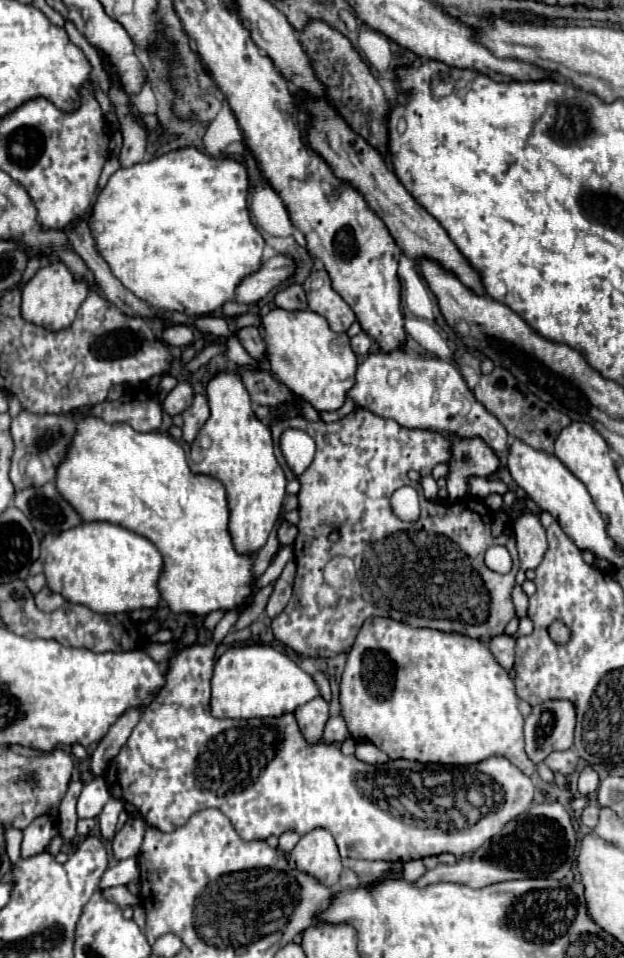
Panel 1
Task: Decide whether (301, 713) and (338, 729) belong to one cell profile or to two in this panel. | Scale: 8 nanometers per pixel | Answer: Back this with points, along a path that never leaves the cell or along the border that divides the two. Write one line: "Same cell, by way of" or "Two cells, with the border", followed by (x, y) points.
Two cells, with the border (325, 742), (325, 740), (323, 739), (325, 725), (328, 723), (328, 720), (331, 718), (331, 716)

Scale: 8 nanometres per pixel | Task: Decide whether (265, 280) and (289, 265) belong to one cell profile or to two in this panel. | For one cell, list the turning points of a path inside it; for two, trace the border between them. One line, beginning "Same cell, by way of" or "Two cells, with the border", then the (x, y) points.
Same cell, by way of (277, 274)

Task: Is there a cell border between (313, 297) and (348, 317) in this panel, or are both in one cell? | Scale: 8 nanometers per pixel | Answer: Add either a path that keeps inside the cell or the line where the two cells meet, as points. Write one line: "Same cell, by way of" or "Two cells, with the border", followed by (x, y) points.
Same cell, by way of (348, 315)

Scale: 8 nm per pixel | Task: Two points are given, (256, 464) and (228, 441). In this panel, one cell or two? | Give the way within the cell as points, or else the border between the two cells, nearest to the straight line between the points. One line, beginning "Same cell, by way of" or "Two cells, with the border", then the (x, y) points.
Same cell, by way of (244, 453)

